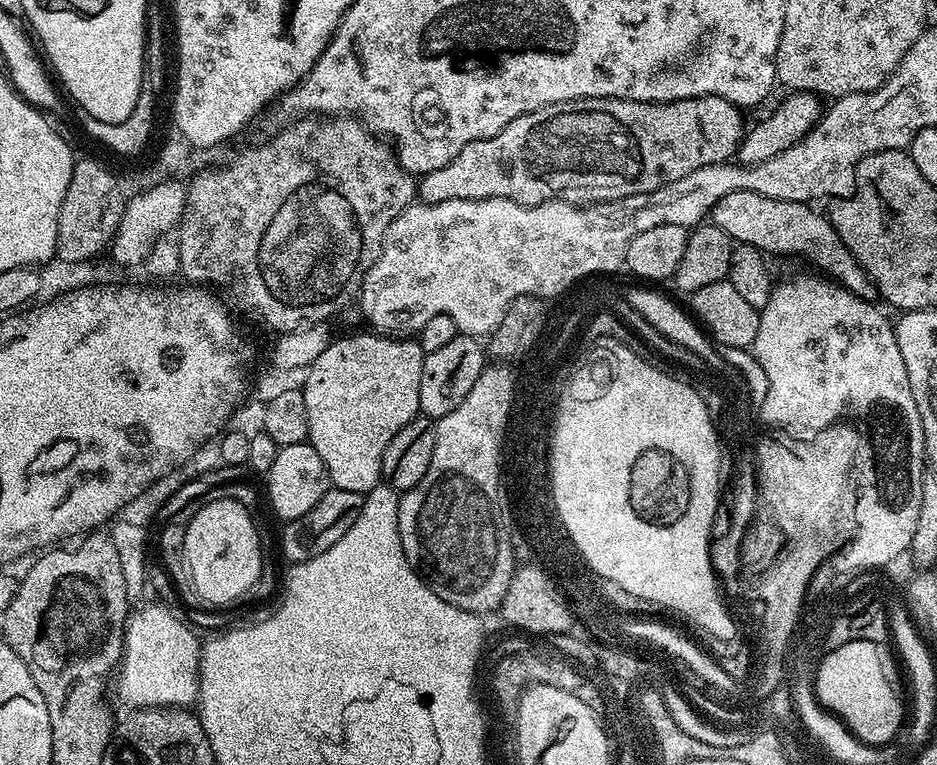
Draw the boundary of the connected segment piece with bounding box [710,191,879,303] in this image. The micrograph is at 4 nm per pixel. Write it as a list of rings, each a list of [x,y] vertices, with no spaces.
[[[734,191],[726,194],[712,207],[711,223],[716,224],[735,243],[752,245],[765,254],[794,254],[810,256],[811,260],[835,283],[864,301],[875,303],[879,297],[877,287],[865,274],[864,268],[849,252],[832,223],[809,203],[786,202],[784,199],[766,198],[754,191]]]

